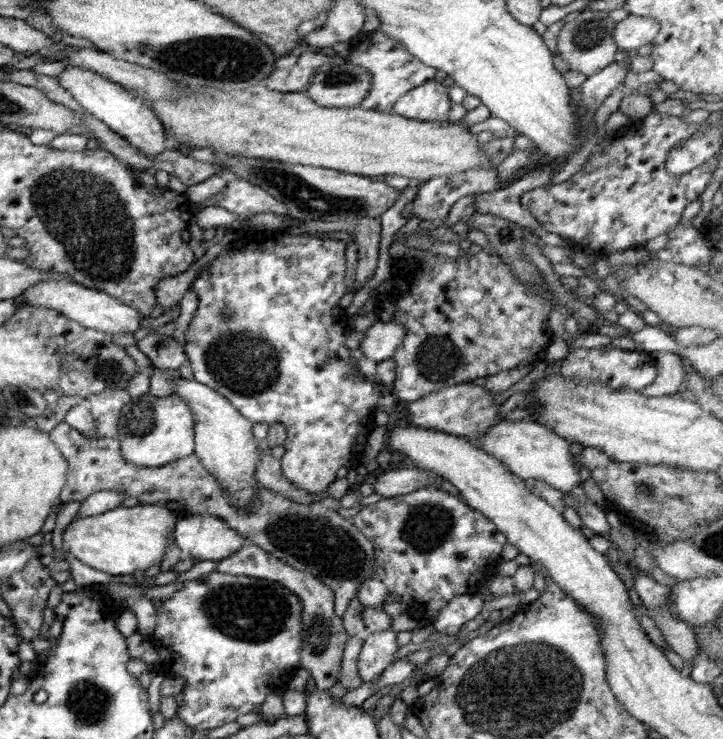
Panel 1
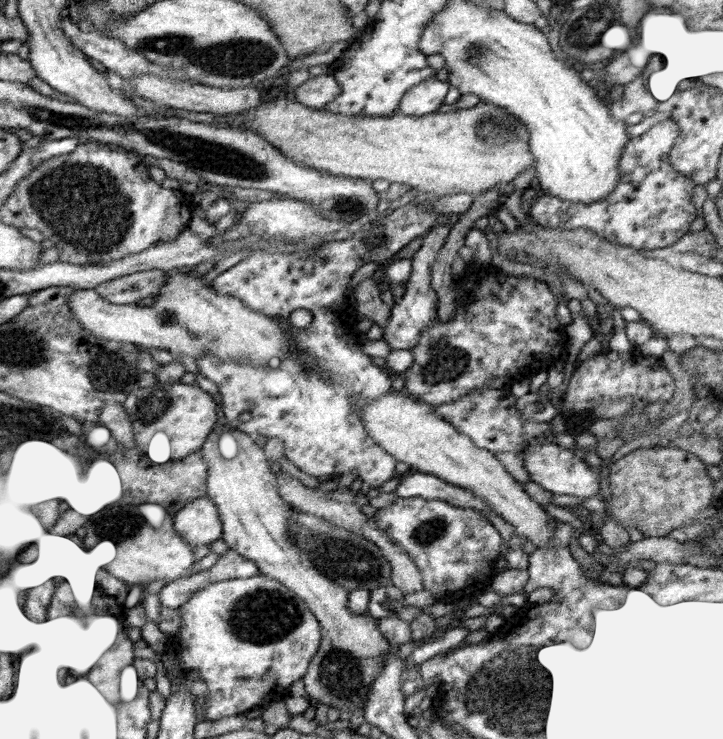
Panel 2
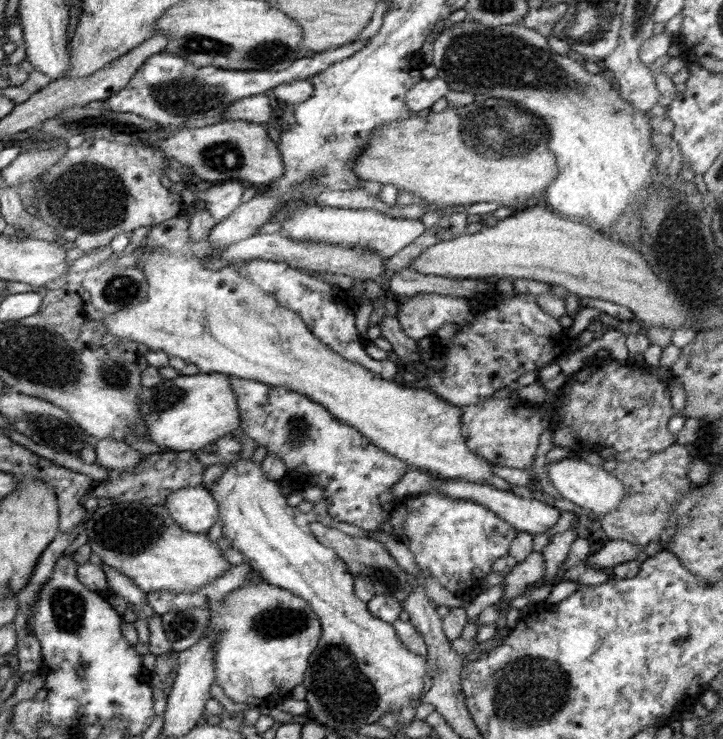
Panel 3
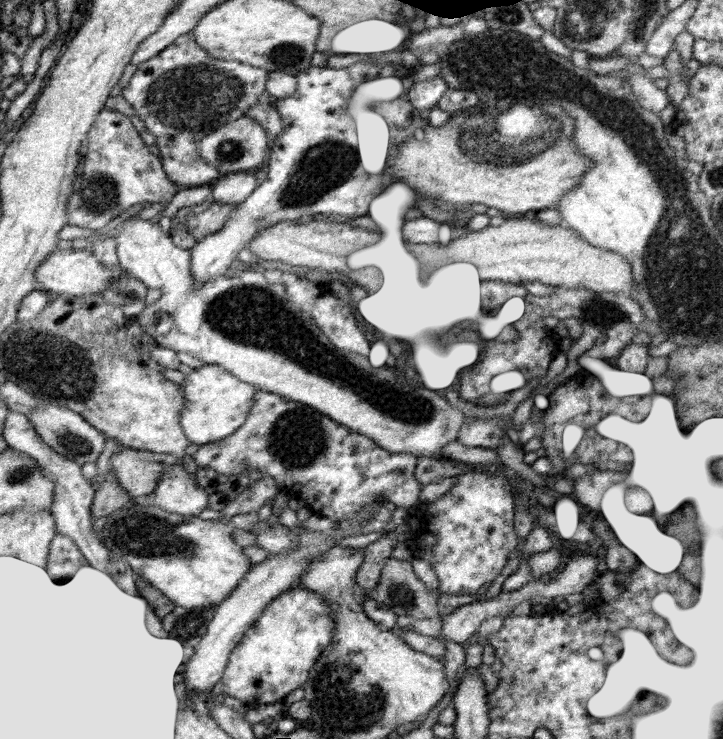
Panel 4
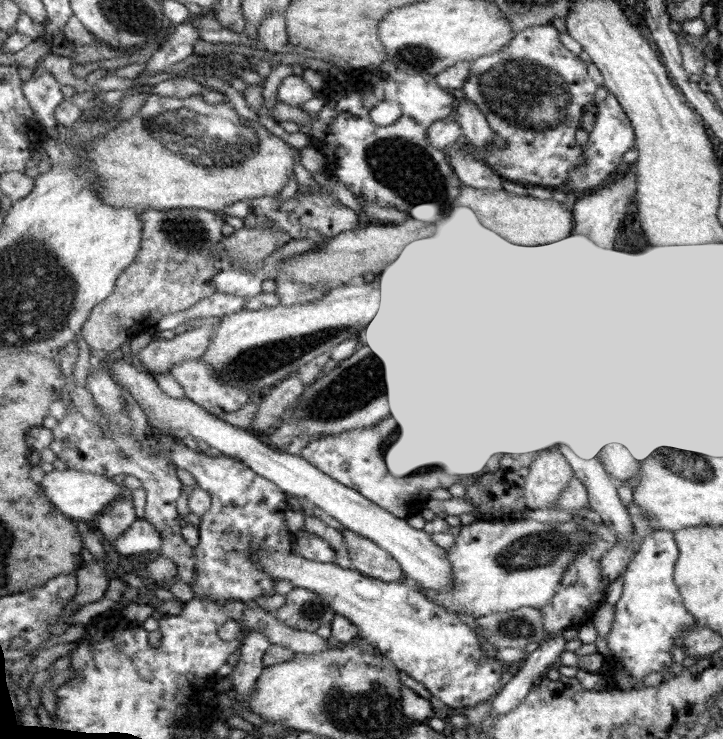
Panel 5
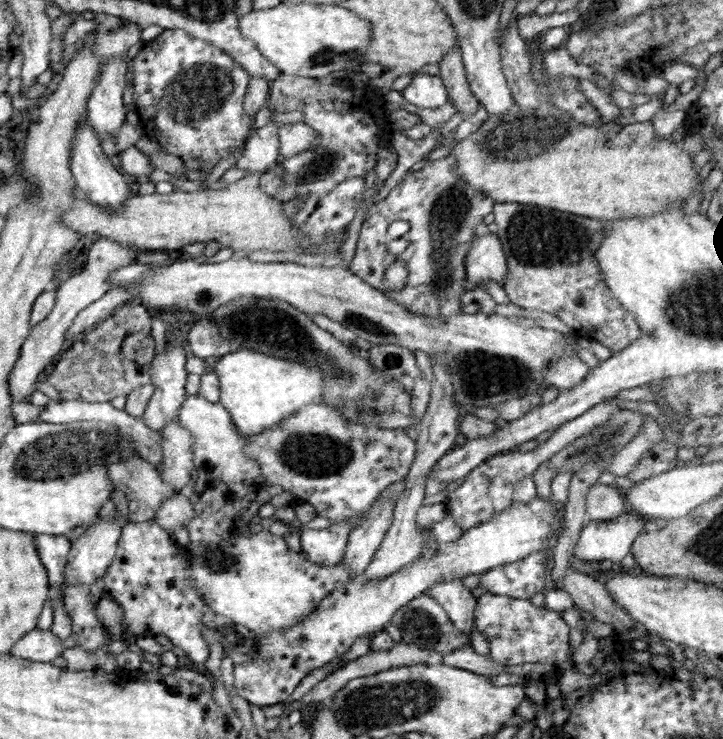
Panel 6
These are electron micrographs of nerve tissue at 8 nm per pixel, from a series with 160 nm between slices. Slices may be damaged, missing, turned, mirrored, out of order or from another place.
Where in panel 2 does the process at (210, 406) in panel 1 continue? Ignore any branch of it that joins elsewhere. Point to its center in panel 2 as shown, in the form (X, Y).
(256, 521)

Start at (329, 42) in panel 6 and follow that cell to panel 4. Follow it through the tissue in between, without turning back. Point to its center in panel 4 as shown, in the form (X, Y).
(261, 30)

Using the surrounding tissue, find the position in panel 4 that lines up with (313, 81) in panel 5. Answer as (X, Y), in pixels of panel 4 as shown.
(409, 81)

